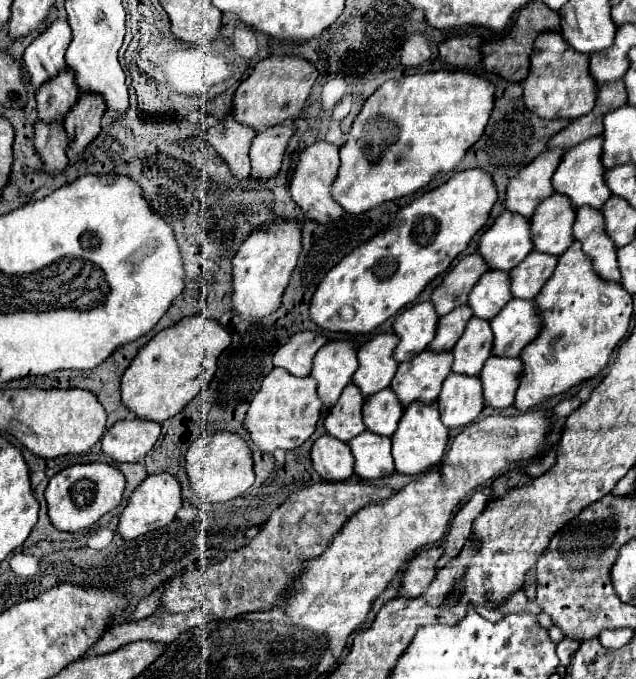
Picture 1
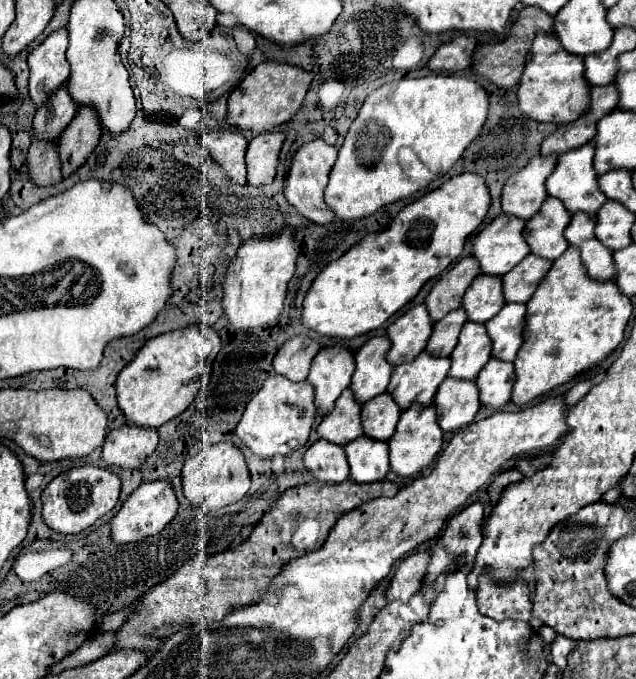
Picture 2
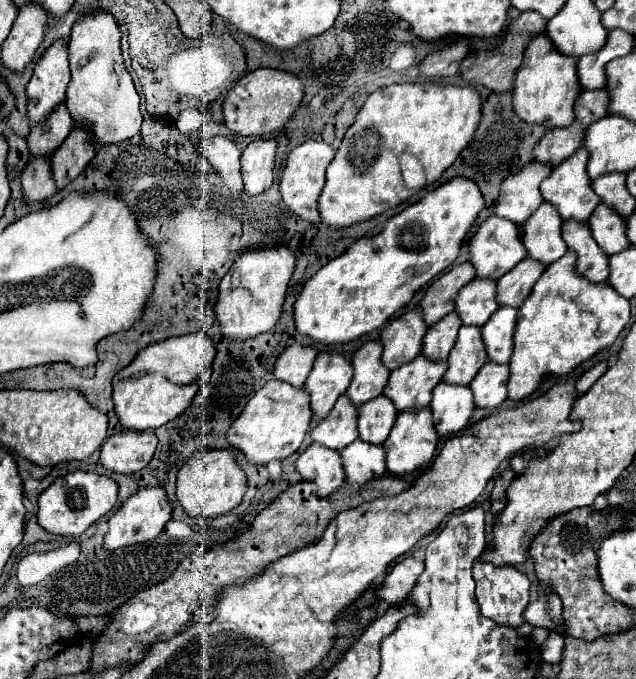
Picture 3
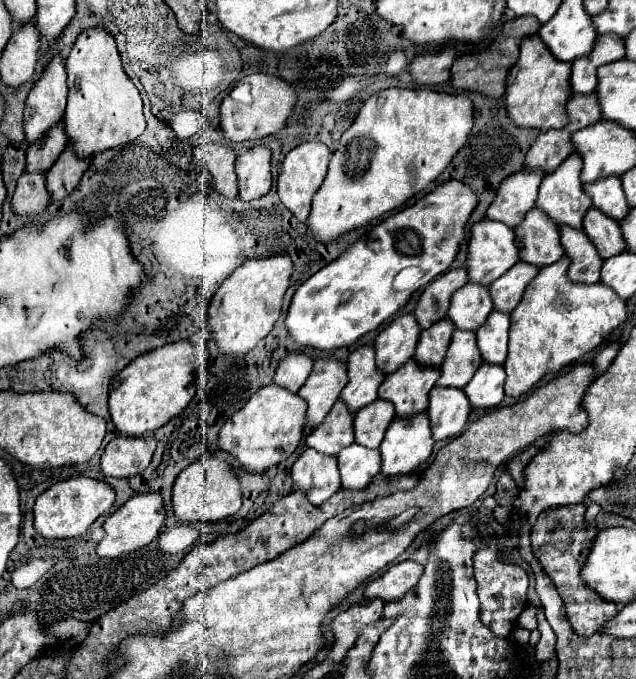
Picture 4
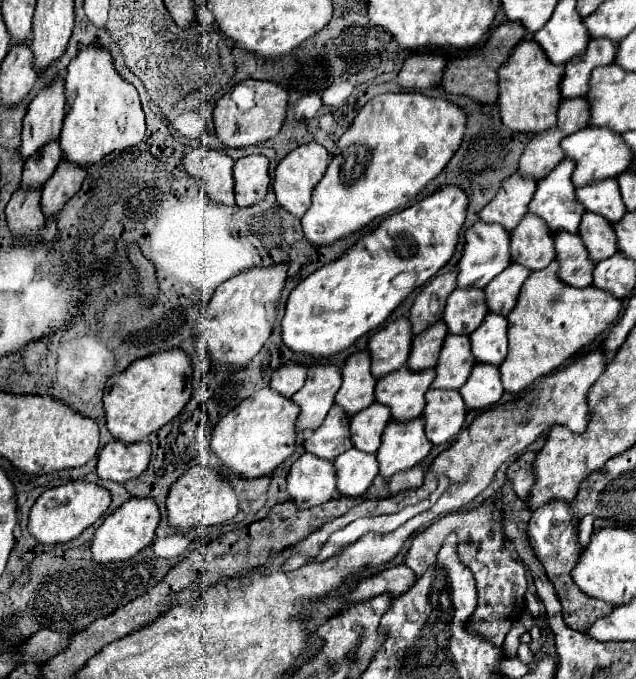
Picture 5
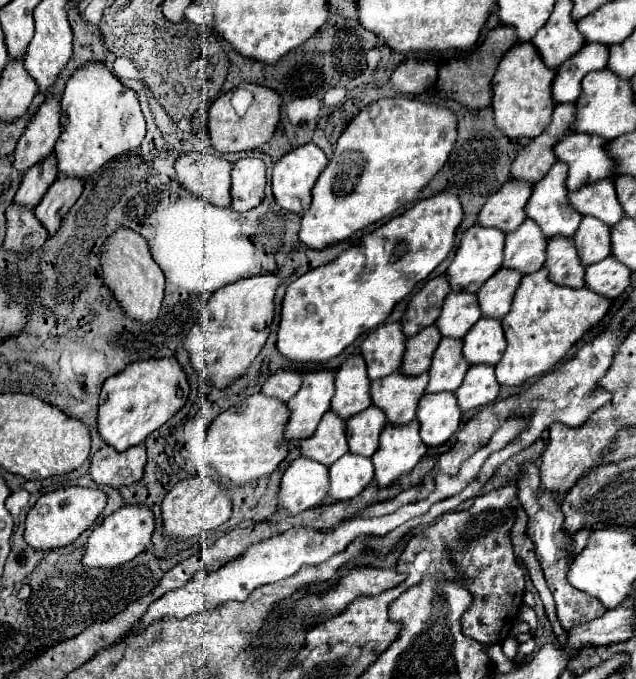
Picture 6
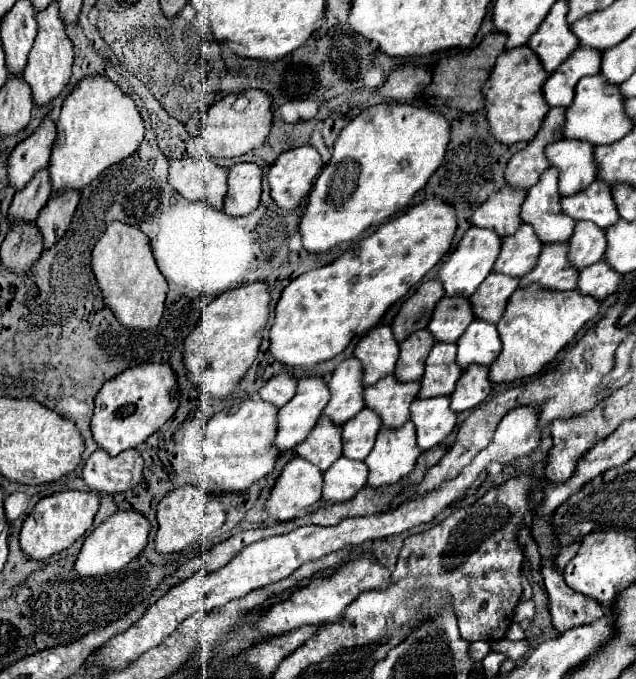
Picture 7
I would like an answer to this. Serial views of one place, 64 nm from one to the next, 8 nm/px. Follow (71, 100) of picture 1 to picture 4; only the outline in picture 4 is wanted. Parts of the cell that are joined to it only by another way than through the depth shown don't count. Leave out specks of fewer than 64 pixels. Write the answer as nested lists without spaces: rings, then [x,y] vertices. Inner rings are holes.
[[[62,122],[56,126],[56,130],[46,132],[44,138],[40,138],[32,148],[26,150],[26,172],[48,172],[52,162],[58,160],[60,150],[66,148],[64,138],[64,126]]]

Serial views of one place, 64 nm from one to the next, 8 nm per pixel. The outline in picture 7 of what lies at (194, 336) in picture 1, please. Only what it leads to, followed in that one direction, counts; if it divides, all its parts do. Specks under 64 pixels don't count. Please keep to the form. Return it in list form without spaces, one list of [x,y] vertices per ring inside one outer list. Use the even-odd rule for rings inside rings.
[[[142,364],[124,370],[120,376],[108,380],[98,396],[92,416],[92,436],[96,444],[108,452],[108,456],[118,456],[128,448],[140,446],[148,436],[152,436],[178,408],[176,378],[168,364]]]

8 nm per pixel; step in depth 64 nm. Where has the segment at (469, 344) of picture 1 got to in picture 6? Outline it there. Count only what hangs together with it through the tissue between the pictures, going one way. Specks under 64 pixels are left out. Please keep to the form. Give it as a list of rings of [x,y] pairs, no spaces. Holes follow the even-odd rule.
[[[442,338],[432,356],[432,364],[428,370],[428,386],[424,392],[454,392],[462,384],[468,368],[468,362],[462,358],[462,340]]]

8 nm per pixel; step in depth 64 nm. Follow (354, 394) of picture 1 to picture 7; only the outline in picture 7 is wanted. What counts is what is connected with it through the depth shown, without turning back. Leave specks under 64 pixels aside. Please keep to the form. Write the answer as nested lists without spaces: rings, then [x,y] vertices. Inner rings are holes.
[[[320,416],[308,438],[294,448],[294,454],[302,460],[308,460],[310,464],[316,464],[322,472],[326,472],[332,462],[342,456],[340,428],[332,424],[326,416]]]

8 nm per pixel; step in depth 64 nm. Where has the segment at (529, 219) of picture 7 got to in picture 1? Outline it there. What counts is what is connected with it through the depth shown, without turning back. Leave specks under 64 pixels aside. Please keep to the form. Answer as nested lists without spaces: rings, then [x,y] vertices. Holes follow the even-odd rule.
[[[600,136],[586,140],[584,144],[578,144],[576,148],[570,148],[568,152],[564,152],[564,156],[552,176],[554,192],[568,196],[572,208],[590,206],[590,208],[600,210],[602,204],[610,198],[610,190],[604,184],[604,168],[600,164],[600,150],[602,150]]]

